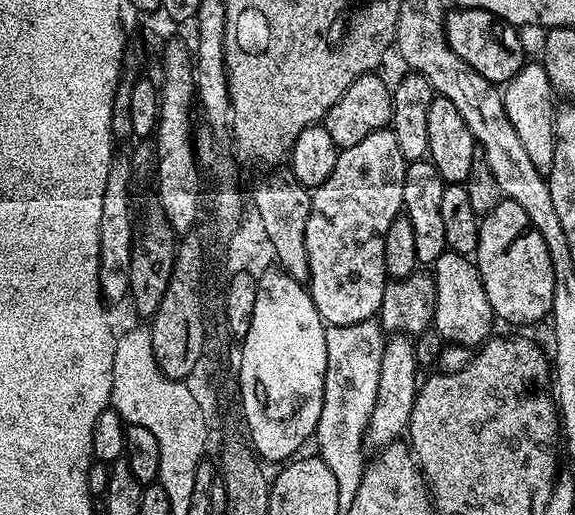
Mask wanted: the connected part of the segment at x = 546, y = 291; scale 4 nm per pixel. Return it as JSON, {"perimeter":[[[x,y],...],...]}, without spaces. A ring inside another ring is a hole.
{"perimeter":[[[505,198],[498,206],[494,206],[494,210],[490,210],[488,216],[481,219],[474,263],[480,271],[486,298],[490,298],[490,306],[499,319],[501,316],[508,324],[536,324],[543,316],[545,319],[551,313],[554,302],[554,266],[550,262],[546,242],[542,242],[542,234],[534,230],[534,222],[526,218],[526,210],[522,210],[518,202]]]}

